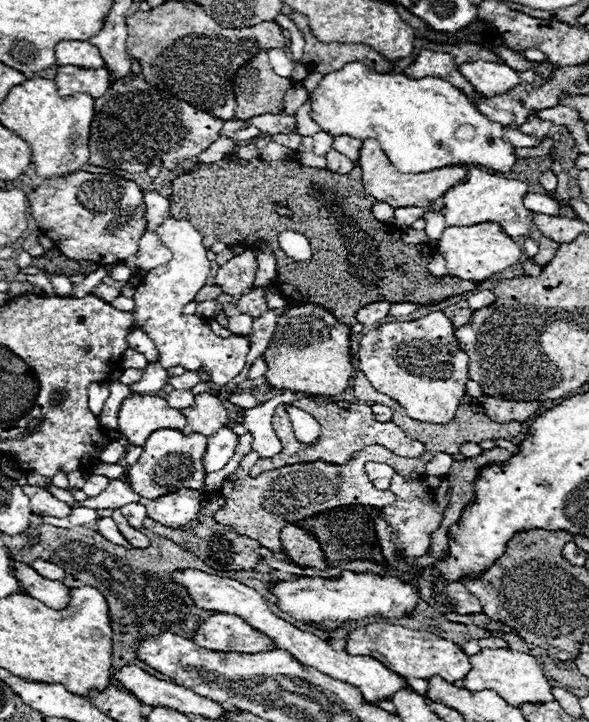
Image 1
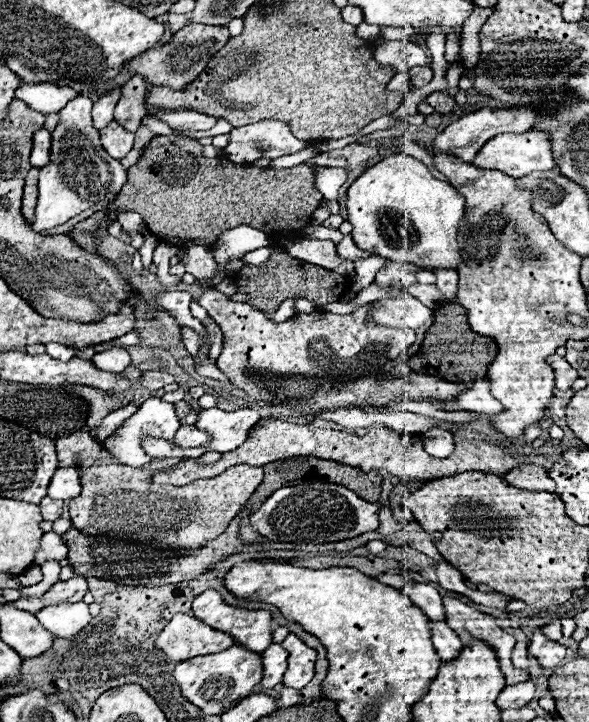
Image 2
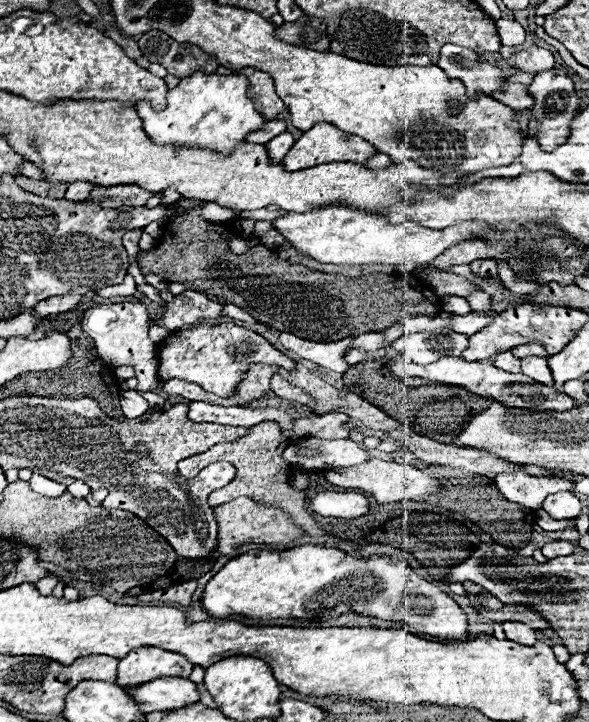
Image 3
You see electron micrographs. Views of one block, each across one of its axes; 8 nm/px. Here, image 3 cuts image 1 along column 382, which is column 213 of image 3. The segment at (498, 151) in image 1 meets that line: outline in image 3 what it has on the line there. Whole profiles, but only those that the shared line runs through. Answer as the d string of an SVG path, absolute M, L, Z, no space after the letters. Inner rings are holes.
M194 72L192 76L182 78L174 90L168 90L168 106L162 112L154 112L148 102L140 102L136 110L154 144L208 148L220 154L230 154L250 132L256 132L266 124L264 116L254 108L254 102L246 92L248 80L242 76Z

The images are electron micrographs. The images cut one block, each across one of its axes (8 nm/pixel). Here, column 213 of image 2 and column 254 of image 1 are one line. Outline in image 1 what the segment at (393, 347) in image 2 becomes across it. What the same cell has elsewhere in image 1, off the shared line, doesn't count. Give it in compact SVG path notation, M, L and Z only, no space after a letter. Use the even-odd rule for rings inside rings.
M254 288L252 292L240 296L240 300L238 300L238 310L244 312L244 314L250 314L252 318L262 316L262 314L268 310L266 290L264 290L264 288Z

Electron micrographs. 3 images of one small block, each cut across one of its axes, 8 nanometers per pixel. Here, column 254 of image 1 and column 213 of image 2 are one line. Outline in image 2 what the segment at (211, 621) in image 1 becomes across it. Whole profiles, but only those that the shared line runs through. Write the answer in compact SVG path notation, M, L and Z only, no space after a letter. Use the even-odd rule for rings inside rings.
M176 614L156 638L156 648L174 662L222 652L230 646L234 646L234 640L226 632L198 622L192 614Z

